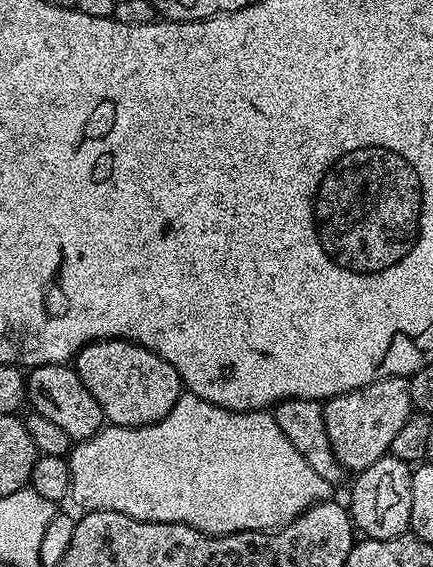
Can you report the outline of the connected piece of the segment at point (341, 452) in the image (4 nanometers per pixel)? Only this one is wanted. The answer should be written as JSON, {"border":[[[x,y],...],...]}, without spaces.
{"border":[[[387,376],[378,382],[370,382],[358,390],[331,396],[329,400],[323,401],[322,407],[326,434],[330,438],[330,446],[333,454],[336,455],[336,461],[352,474],[363,472],[365,468],[374,466],[374,462],[389,455],[398,430],[402,430],[402,426],[406,426],[406,422],[414,415],[414,409],[410,402],[410,386],[403,376]]]}

